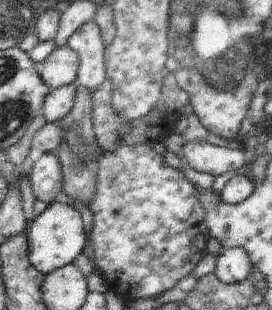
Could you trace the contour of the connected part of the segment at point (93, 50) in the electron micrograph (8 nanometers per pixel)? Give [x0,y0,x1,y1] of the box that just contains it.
[67,20,107,91]

